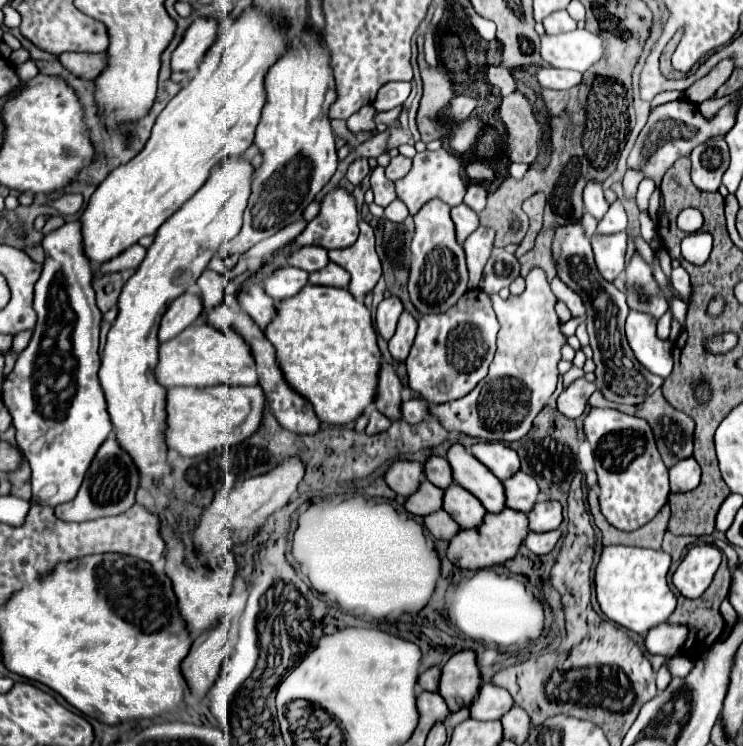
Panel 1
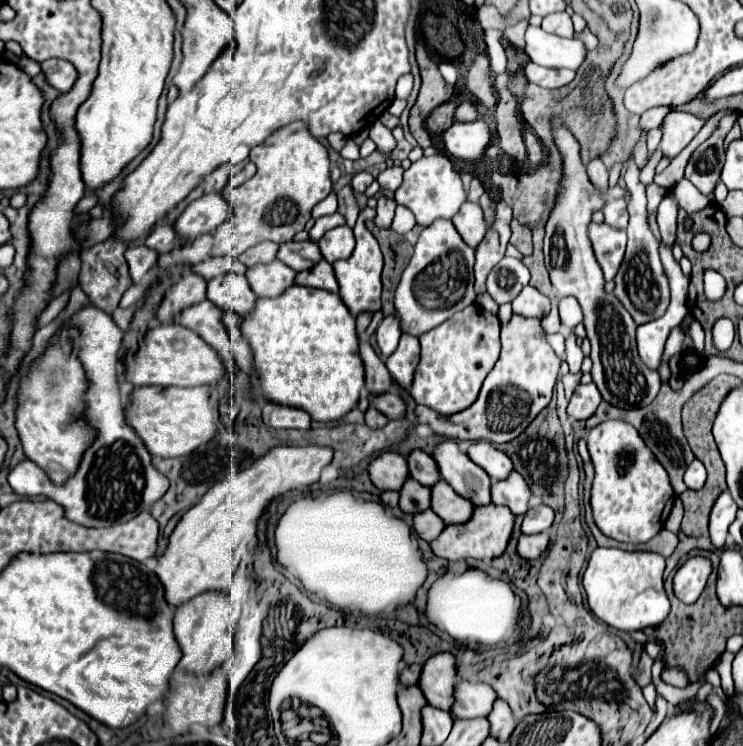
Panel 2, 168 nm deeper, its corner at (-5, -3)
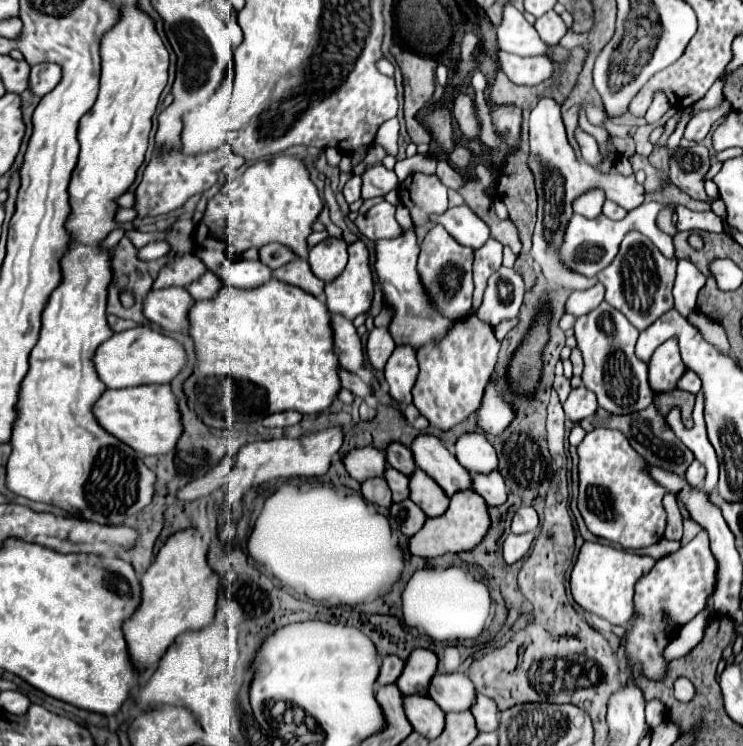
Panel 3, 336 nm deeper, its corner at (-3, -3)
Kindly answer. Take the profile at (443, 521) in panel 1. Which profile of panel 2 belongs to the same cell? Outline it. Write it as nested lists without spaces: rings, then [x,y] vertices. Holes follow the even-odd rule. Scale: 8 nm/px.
[[[425,509],[421,513],[415,513],[413,515],[413,527],[417,531],[417,535],[425,541],[431,541],[439,535],[439,531],[443,531],[443,521],[431,511],[431,509]]]

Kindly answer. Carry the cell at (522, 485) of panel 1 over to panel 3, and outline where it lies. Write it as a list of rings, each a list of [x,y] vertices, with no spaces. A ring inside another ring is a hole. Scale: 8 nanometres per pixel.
[[[499,471],[487,473],[487,475],[475,475],[473,477],[473,491],[477,491],[491,507],[499,507],[507,501],[509,489],[505,487],[505,479],[499,475]]]

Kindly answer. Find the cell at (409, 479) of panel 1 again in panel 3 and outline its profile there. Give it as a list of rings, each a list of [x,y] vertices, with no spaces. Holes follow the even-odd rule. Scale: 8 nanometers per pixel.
[[[363,447],[363,449],[353,449],[347,453],[343,459],[349,475],[357,479],[359,483],[367,481],[369,477],[383,477],[385,469],[389,467],[385,453],[375,449],[375,447]]]

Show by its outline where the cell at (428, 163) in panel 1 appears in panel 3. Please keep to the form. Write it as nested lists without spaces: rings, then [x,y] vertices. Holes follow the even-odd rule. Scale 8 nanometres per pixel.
[[[421,171],[411,173],[397,187],[399,201],[411,211],[415,227],[429,223],[431,215],[443,215],[449,207],[447,187],[437,175],[425,175]]]

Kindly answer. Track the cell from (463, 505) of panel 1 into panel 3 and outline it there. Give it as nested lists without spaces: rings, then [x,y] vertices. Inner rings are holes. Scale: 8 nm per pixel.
[[[415,469],[409,481],[409,499],[417,503],[429,517],[441,517],[447,511],[449,497],[445,495],[445,491],[441,491],[441,487],[437,487],[437,483],[433,483],[433,479],[429,479],[429,475],[425,475],[425,471]]]

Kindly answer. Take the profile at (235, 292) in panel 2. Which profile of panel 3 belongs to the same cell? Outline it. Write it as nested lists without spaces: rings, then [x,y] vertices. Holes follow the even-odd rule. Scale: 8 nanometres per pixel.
[[[207,271],[201,279],[197,279],[193,285],[187,287],[187,291],[193,295],[193,299],[197,301],[205,301],[205,299],[215,299],[217,291],[223,287],[221,279],[217,279],[217,273]]]

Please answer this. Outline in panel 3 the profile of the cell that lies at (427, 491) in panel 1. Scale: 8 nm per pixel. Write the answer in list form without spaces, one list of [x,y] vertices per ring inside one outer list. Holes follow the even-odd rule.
[[[389,467],[387,473],[385,473],[385,481],[389,483],[389,487],[393,491],[393,501],[395,503],[409,497],[409,477],[407,475],[401,475],[397,469]]]

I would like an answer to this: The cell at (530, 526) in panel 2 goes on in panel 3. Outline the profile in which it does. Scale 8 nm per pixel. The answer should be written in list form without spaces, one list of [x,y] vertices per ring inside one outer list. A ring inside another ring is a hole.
[[[521,507],[511,523],[513,533],[529,533],[539,527],[539,515],[533,507]]]

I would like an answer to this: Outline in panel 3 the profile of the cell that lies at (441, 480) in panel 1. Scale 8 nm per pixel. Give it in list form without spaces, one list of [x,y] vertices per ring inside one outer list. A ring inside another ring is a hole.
[[[391,443],[391,445],[387,447],[385,455],[387,455],[387,463],[389,463],[391,467],[395,467],[395,469],[401,471],[401,473],[405,473],[407,477],[413,475],[413,471],[415,471],[417,465],[413,463],[413,453],[409,451],[409,447],[405,447],[405,445],[401,445],[401,443]]]

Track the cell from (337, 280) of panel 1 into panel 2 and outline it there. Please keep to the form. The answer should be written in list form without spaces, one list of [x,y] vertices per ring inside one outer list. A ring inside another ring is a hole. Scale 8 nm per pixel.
[[[319,261],[313,265],[313,269],[297,273],[295,283],[303,285],[303,287],[313,287],[313,289],[325,289],[331,293],[339,291],[339,285],[335,283],[333,267],[327,261]]]

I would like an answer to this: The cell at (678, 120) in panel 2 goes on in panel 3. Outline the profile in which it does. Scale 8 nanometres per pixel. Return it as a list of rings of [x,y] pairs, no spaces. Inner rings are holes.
[[[723,109],[705,111],[705,113],[695,115],[695,117],[687,123],[683,137],[685,137],[685,139],[689,139],[689,141],[701,141],[701,139],[709,133],[711,125],[713,125],[715,121],[719,121],[723,115],[725,115],[725,111],[723,111]]]

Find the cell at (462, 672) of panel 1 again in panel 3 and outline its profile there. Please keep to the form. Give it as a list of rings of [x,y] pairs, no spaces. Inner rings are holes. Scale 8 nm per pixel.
[[[415,649],[397,679],[397,687],[403,695],[427,695],[429,679],[437,671],[437,655],[427,649]]]

